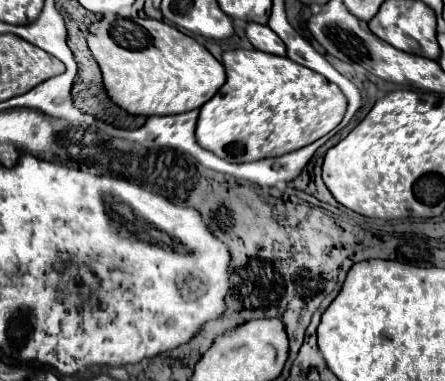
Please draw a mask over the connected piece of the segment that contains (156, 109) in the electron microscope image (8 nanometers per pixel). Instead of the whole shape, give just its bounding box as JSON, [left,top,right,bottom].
[87,16,225,116]

